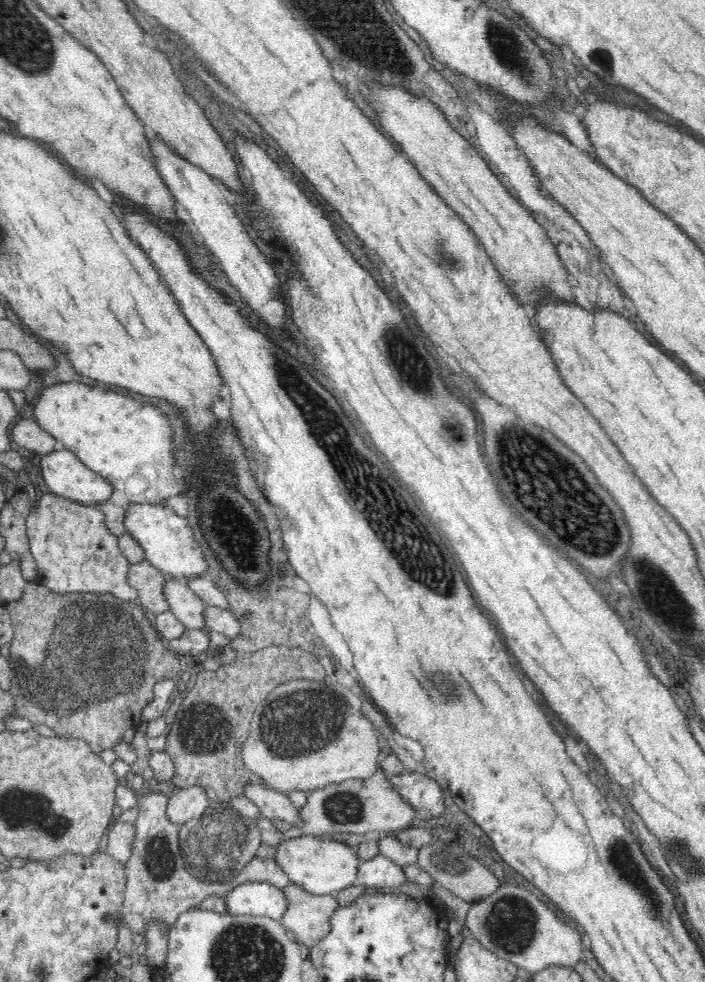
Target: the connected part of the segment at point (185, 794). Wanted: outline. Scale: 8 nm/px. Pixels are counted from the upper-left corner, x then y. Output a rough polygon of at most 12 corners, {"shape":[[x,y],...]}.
{"shape":[[199,786],[176,789],[166,816],[178,825],[199,818],[208,797]]}

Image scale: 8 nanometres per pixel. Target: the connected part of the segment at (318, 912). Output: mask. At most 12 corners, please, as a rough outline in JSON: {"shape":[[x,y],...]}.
{"shape":[[298,885],[280,889],[287,900],[280,922],[311,949],[328,934],[340,905]]}

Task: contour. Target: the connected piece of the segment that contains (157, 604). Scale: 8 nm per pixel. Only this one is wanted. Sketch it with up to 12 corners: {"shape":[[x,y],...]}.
{"shape":[[144,560],[131,564],[128,586],[136,604],[155,615],[169,610],[166,578]]}

